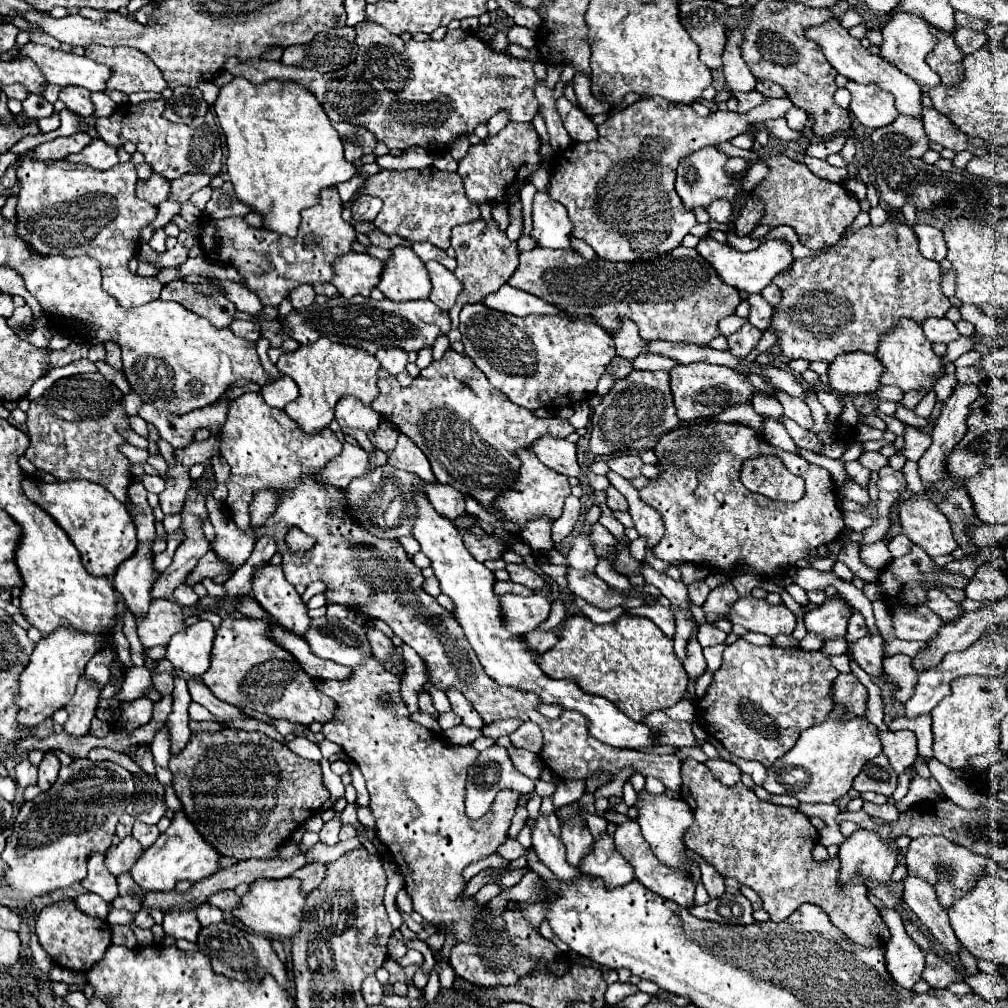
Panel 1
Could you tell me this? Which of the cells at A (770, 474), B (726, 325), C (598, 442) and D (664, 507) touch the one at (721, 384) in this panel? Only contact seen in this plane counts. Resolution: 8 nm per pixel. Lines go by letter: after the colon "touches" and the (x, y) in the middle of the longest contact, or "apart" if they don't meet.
A: apart
B: apart
C: touches (673, 399)
D: touches (695, 421)

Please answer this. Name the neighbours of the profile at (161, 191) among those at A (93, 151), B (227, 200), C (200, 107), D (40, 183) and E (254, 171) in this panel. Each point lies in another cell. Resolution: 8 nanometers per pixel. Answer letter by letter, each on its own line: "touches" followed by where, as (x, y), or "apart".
A: apart
B: apart
C: apart
D: touches (141, 199)
E: apart

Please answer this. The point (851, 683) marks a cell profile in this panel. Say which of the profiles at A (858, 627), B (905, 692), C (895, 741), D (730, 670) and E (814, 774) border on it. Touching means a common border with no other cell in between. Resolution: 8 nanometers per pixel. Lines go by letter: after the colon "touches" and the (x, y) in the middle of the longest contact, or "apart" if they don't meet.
A: apart
B: apart
C: apart
D: touches (832, 689)
E: touches (854, 716)

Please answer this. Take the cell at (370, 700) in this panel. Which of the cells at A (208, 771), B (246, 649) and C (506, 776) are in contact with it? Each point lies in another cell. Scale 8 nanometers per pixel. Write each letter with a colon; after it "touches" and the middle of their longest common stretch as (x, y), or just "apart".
A: apart
B: touches (327, 696)
C: touches (493, 799)

